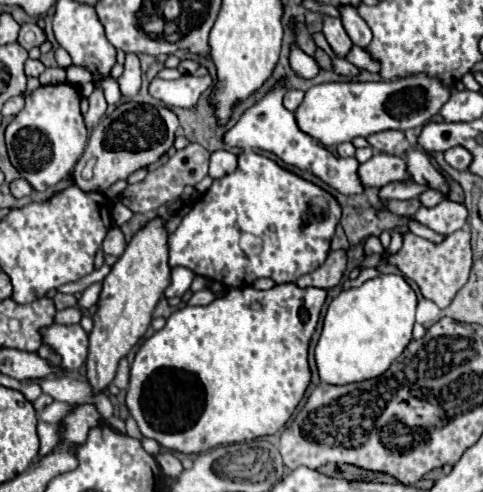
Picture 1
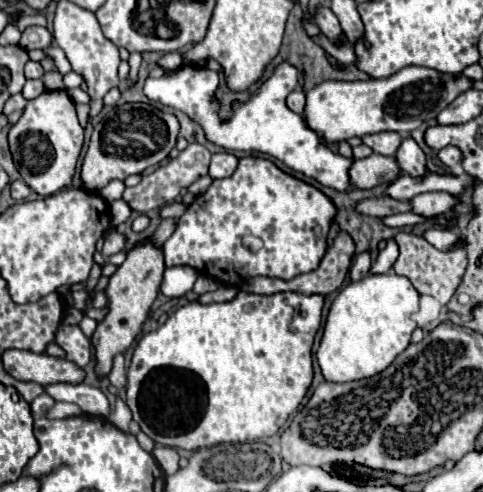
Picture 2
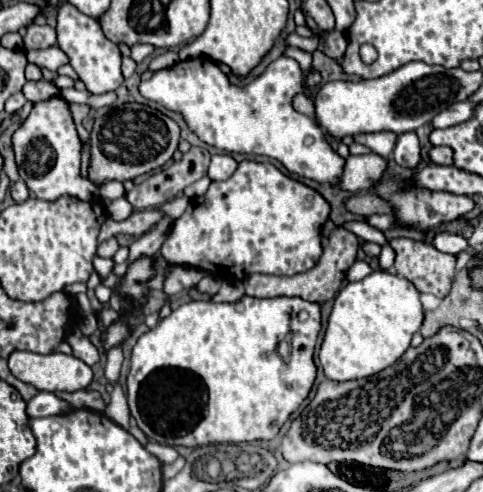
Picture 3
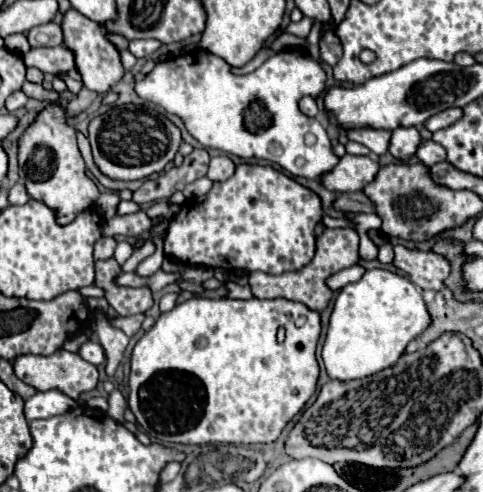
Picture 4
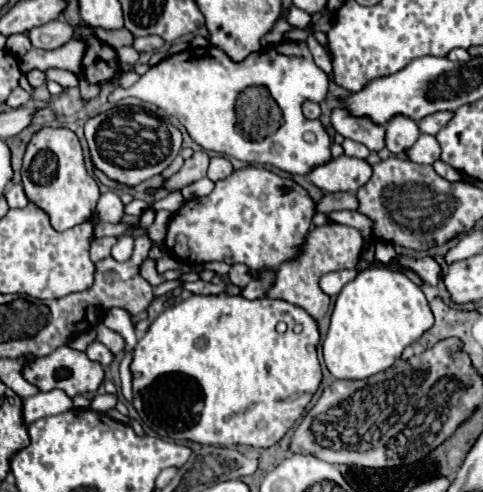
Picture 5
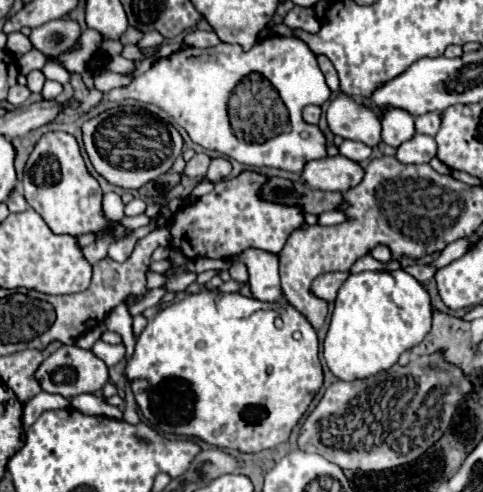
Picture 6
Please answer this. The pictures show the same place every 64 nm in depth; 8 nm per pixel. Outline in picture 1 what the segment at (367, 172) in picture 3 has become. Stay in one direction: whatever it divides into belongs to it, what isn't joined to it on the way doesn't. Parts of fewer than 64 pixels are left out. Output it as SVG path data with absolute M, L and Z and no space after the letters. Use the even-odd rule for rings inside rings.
M374 154L368 162L358 166L358 178L366 188L382 188L384 184L396 180L408 180L408 170L404 168L404 158L390 154Z

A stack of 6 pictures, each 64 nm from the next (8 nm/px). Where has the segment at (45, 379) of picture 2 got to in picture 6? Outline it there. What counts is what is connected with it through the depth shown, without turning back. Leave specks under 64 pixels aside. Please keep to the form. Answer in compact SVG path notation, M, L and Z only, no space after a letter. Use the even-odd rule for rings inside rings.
M60 346L36 370L36 380L40 382L42 390L50 394L62 394L64 398L74 398L84 392L98 392L104 388L108 378L108 366L100 358L96 358L92 350L84 350L78 346Z

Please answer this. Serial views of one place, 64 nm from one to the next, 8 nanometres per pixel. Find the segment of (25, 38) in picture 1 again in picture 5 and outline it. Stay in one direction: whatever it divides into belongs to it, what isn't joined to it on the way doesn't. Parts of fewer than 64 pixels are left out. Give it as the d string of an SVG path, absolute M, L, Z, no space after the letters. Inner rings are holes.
M52 20L28 32L32 46L42 50L56 50L64 46L72 36L74 36L74 28L68 22L60 22L60 20Z

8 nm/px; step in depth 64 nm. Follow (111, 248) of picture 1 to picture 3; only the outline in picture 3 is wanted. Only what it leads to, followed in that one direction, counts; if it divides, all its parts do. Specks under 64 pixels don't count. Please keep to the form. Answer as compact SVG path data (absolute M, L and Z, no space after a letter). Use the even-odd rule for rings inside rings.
M110 238L110 240L106 240L106 242L100 242L96 256L100 256L100 258L112 258L112 256L116 254L118 246L120 246L120 244L118 244L116 238Z

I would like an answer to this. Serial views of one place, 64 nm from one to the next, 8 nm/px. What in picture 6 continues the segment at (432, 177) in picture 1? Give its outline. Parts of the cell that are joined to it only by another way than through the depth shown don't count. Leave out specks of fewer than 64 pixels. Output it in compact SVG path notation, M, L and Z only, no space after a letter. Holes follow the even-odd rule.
M386 108L380 112L382 122L382 140L396 148L400 140L408 140L408 136L414 136L414 118L404 112L402 108Z

